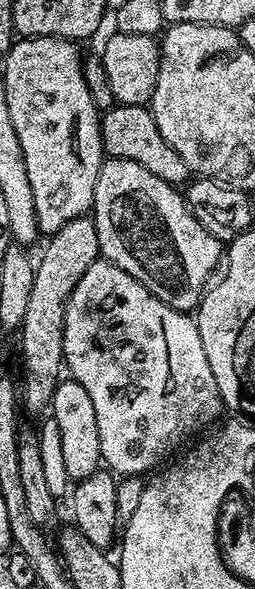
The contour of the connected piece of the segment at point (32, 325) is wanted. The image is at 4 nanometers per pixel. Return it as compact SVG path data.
M85 215L72 219L68 223L64 223L64 227L60 227L60 231L56 231L49 238L50 241L46 245L46 250L39 256L36 261L34 270L34 282L32 283L32 296L28 298L28 312L24 315L24 323L20 327L22 333L22 365L26 368L27 377L23 379L22 385L20 381L20 401L30 413L38 413L43 408L49 406L50 400L54 398L54 389L60 380L58 372L63 372L64 362L62 359L62 327L64 325L64 311L66 310L66 300L70 295L76 283L80 281L84 275L84 271L88 271L88 267L92 267L92 263L99 260L98 236L96 235L96 223L93 216Z

